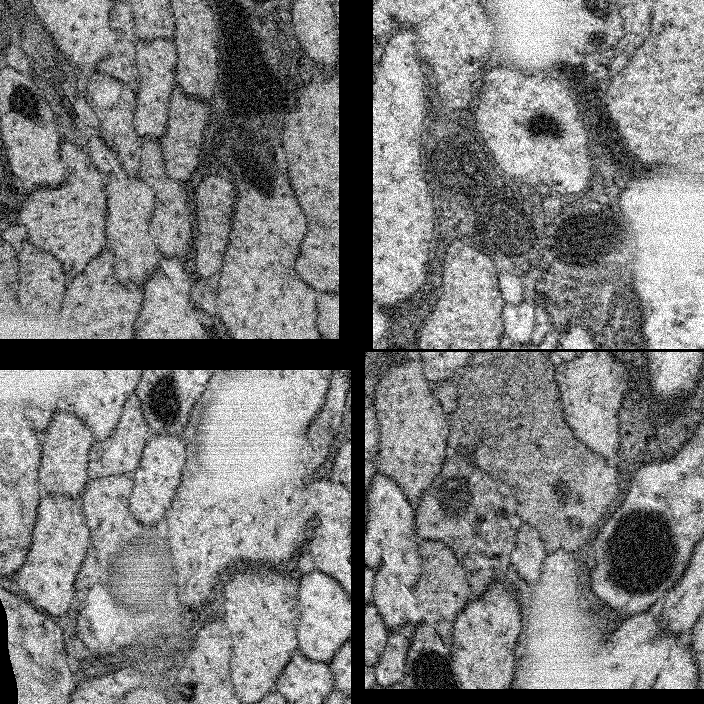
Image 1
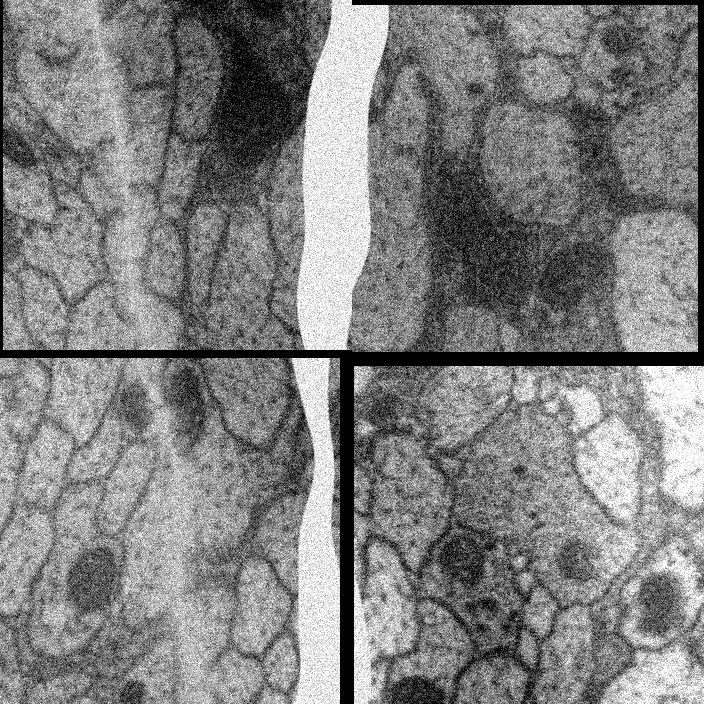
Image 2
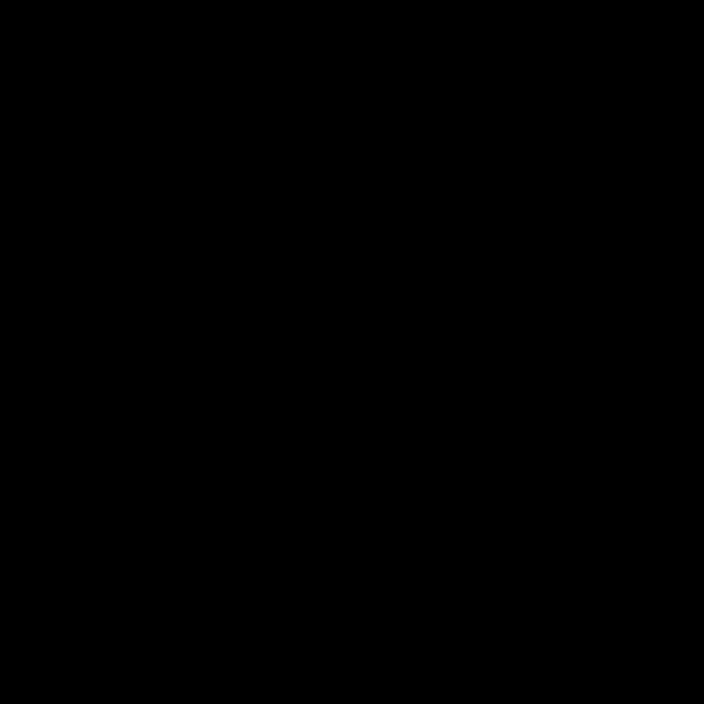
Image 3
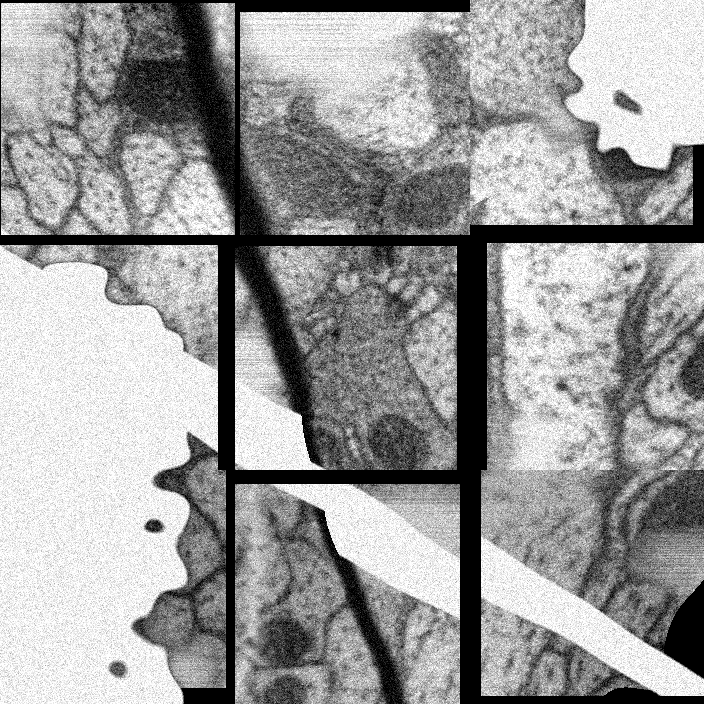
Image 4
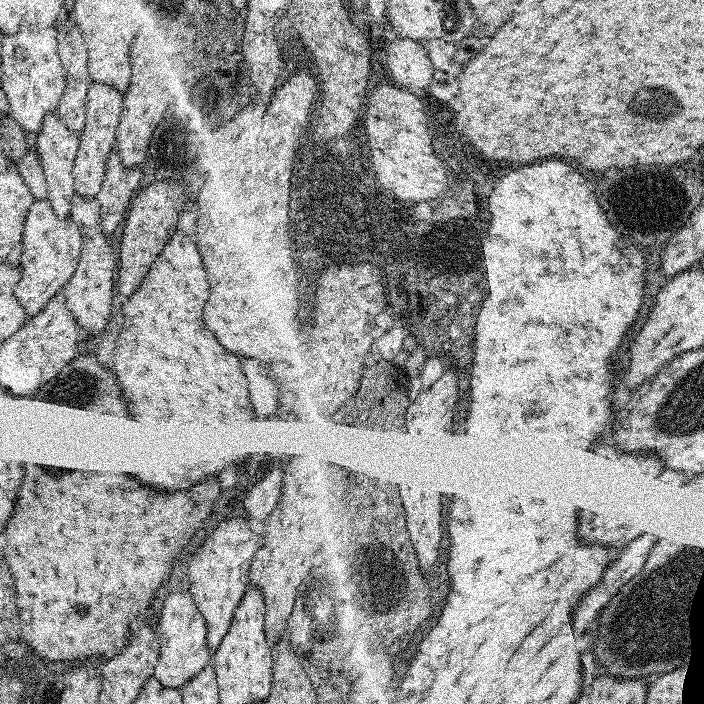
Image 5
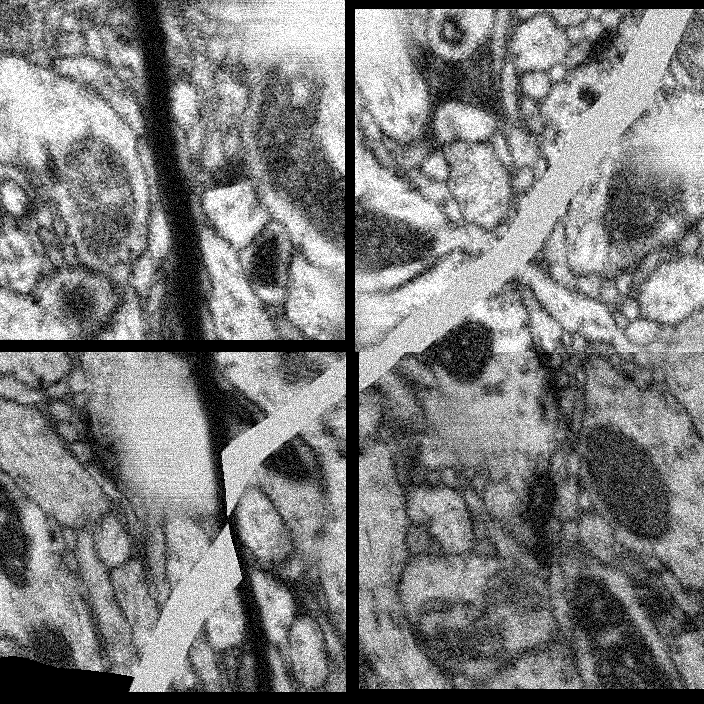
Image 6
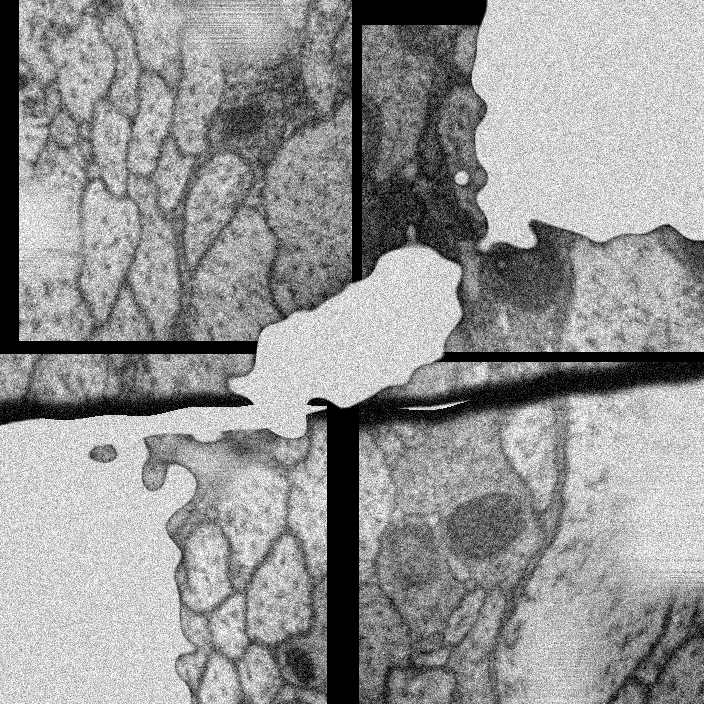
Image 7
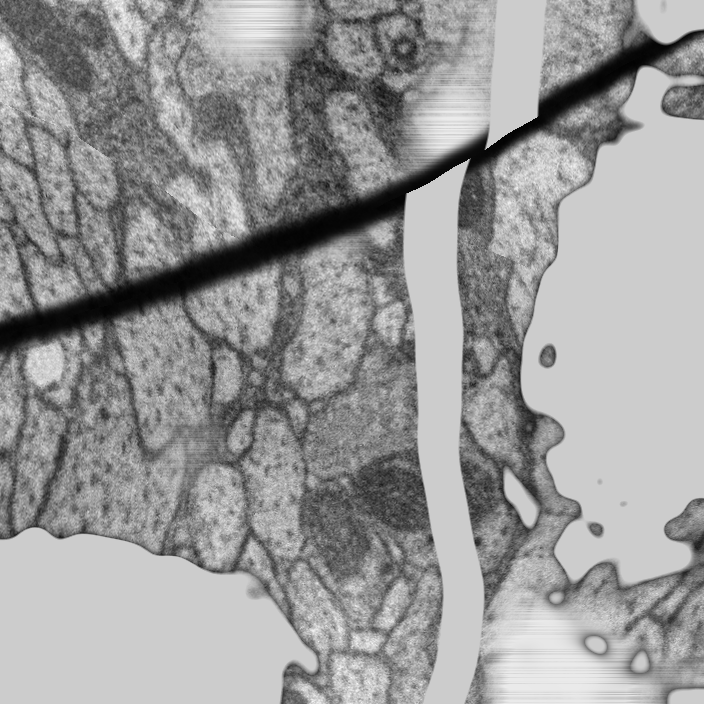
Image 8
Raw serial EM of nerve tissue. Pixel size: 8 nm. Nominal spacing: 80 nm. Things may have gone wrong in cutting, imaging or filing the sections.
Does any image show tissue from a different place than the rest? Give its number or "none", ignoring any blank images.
6

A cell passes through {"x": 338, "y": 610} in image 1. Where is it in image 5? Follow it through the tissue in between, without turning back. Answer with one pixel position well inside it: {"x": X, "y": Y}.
{"x": 184, "y": 647}

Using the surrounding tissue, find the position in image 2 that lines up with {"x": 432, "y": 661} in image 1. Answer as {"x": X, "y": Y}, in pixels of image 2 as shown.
{"x": 412, "y": 681}

